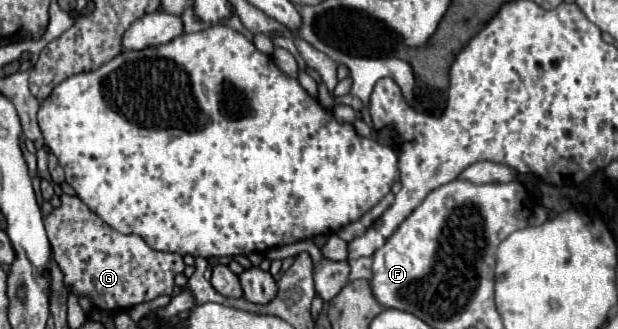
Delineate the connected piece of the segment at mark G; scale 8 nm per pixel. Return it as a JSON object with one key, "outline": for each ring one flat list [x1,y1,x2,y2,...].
{"outline":[[62,194,60,200,62,200,62,206,54,208,54,212,44,220,44,226,46,226,46,234,54,250,56,262,64,272,64,282,68,290,76,292,78,296,90,296,94,306,98,306,100,310,108,310,108,312,128,310,134,304,148,302,162,294,172,294,172,280,184,268,180,254,152,250,140,236,134,236,134,234,124,236,116,232,76,196]]}

